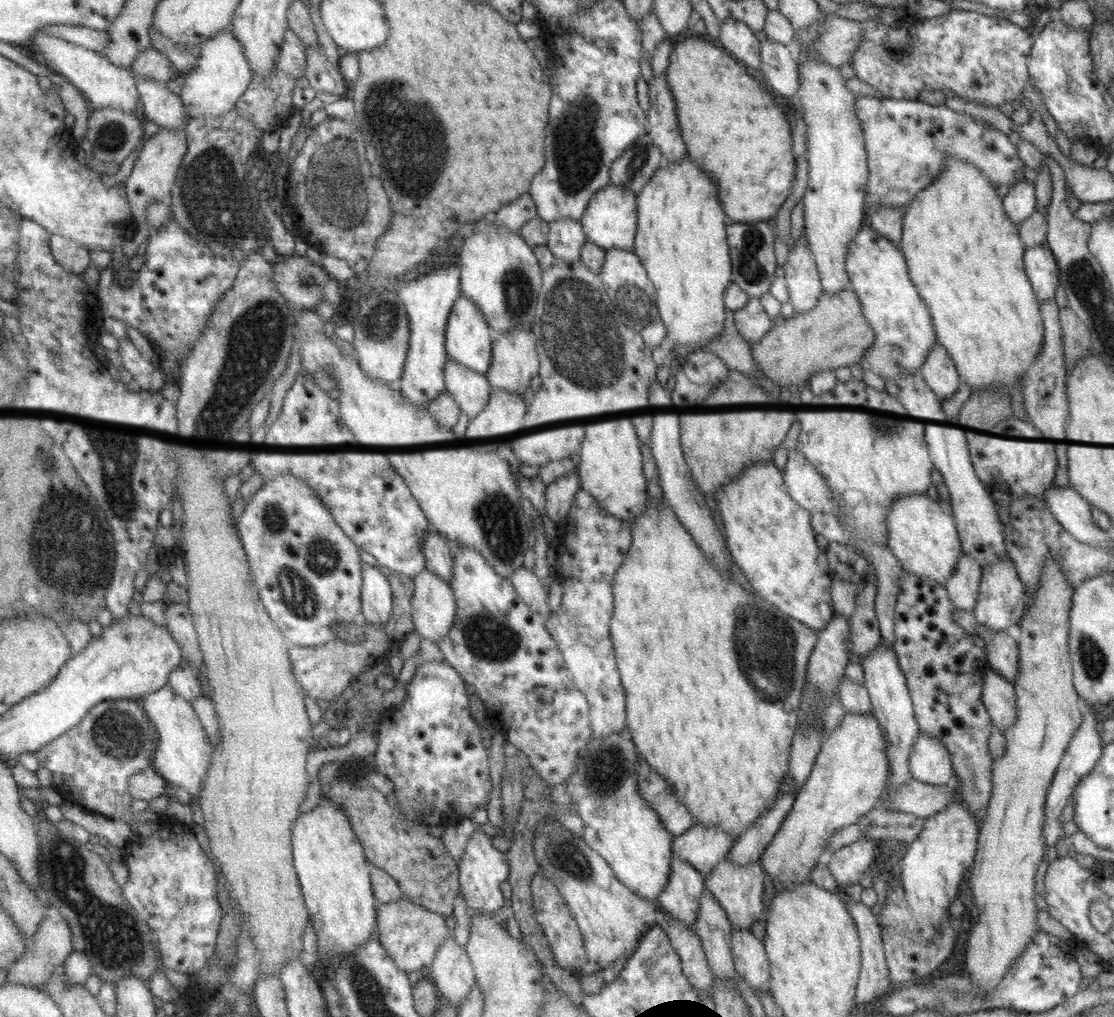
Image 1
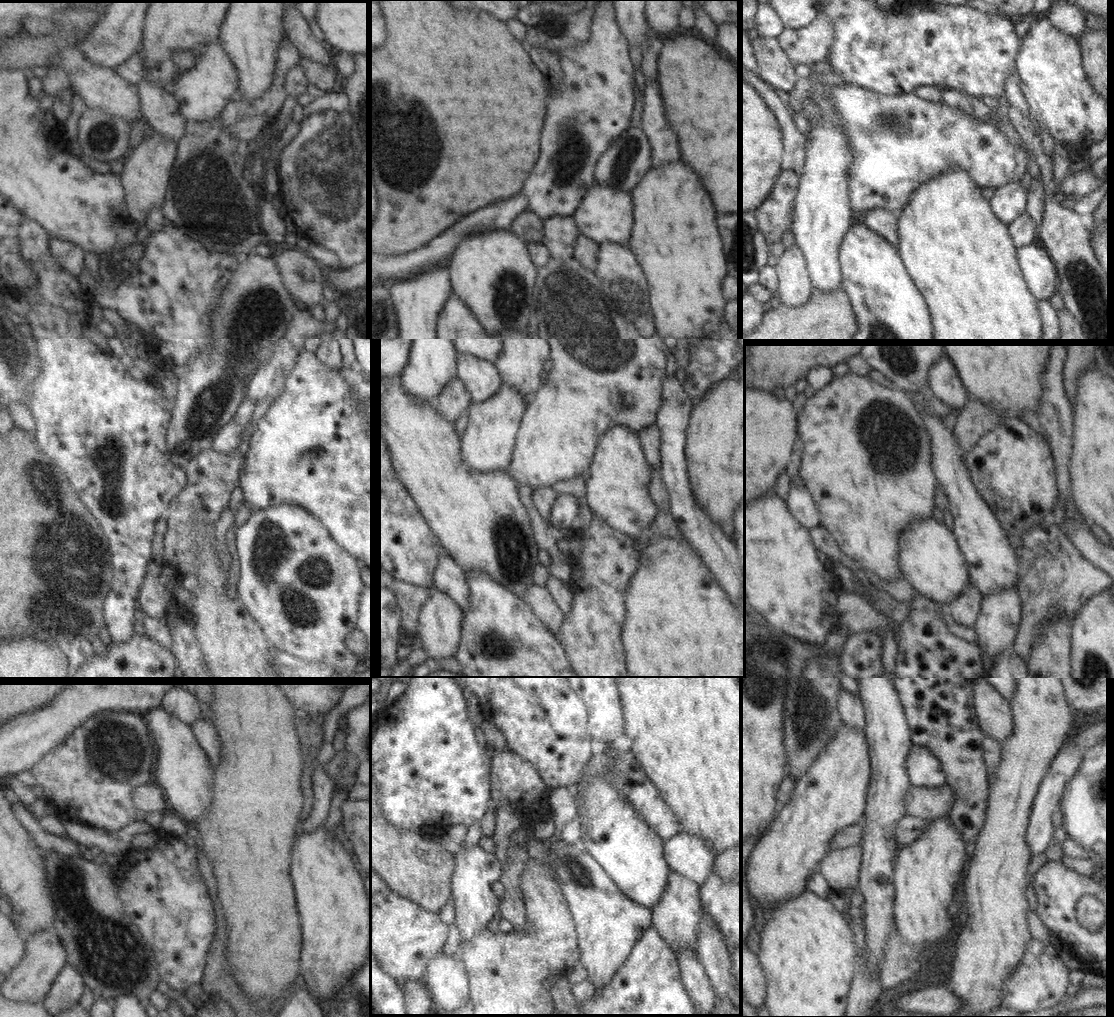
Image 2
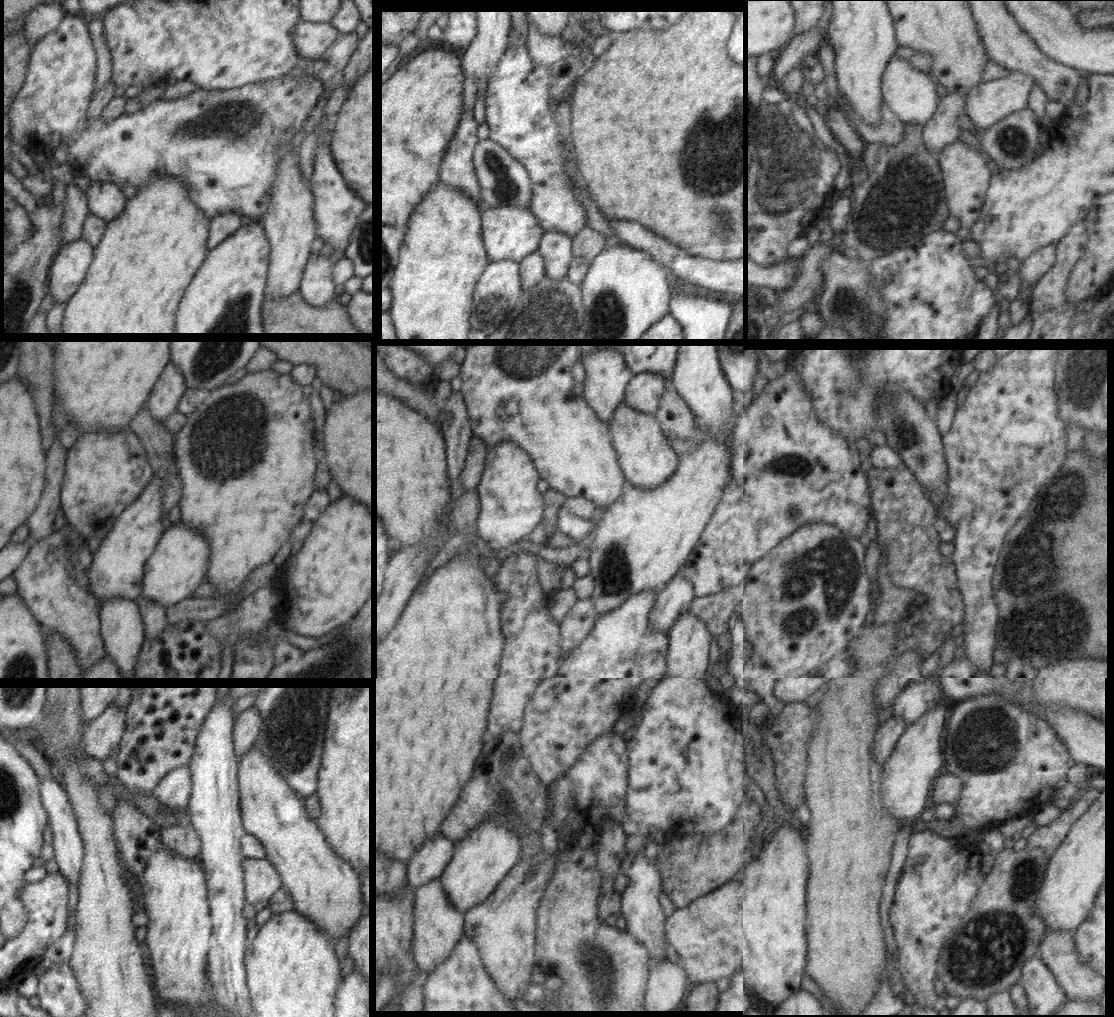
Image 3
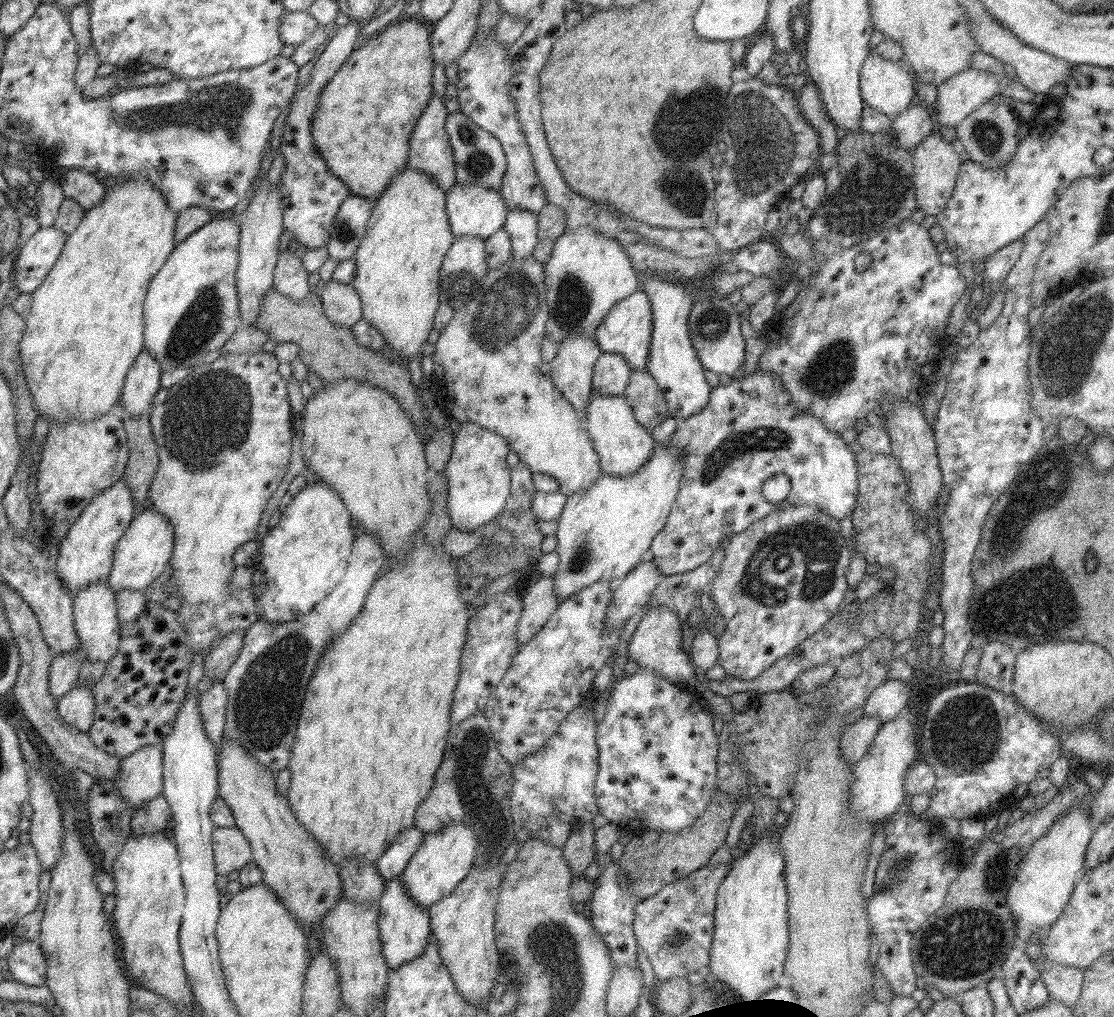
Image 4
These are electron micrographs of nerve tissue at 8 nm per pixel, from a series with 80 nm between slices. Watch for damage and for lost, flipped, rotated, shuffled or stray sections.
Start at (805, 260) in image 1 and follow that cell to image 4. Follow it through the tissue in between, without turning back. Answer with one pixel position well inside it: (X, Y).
(292, 280)

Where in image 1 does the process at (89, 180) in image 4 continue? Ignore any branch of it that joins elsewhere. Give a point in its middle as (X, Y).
(1019, 203)

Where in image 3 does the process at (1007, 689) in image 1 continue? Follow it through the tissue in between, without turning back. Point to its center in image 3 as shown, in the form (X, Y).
(101, 740)

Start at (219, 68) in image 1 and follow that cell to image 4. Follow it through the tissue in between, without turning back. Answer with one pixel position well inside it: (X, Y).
(884, 87)

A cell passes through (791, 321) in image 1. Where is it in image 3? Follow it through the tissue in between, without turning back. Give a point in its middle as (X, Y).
(346, 366)

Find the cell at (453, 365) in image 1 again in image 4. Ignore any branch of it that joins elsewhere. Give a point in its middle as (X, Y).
(611, 373)

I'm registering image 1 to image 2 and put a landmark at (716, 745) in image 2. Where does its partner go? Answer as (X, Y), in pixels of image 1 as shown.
(721, 742)

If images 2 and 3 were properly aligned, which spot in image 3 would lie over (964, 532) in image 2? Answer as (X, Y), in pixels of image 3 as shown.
(151, 528)

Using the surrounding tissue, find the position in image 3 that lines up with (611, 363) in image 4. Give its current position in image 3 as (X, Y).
(641, 387)

